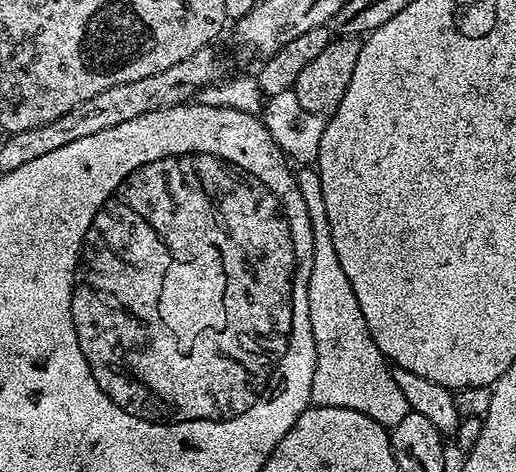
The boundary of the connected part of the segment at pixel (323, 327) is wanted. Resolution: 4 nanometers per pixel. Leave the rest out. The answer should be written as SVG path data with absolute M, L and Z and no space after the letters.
M302 168L297 171L300 196L304 196L304 208L308 208L308 220L312 224L312 272L308 276L308 320L312 324L312 336L316 344L316 368L312 376L311 403L328 408L352 408L384 427L400 424L404 416L410 413L408 400L404 400L404 392L396 388L396 380L392 380L392 366L376 348L376 340L368 332L368 324L364 320L364 312L360 312L360 304L356 301L356 292L352 292L352 283L336 257L336 244L332 244L332 228L328 228L328 211L324 209L324 192L320 188L320 176L317 169Z

